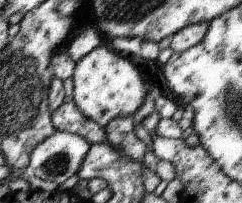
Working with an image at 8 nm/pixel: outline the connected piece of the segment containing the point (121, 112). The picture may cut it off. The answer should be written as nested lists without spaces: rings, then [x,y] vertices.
[[[95,47],[74,65],[71,75],[74,105],[84,117],[105,129],[109,121],[132,116],[142,105],[146,89],[140,71],[127,60],[124,54],[110,51],[108,47]]]

